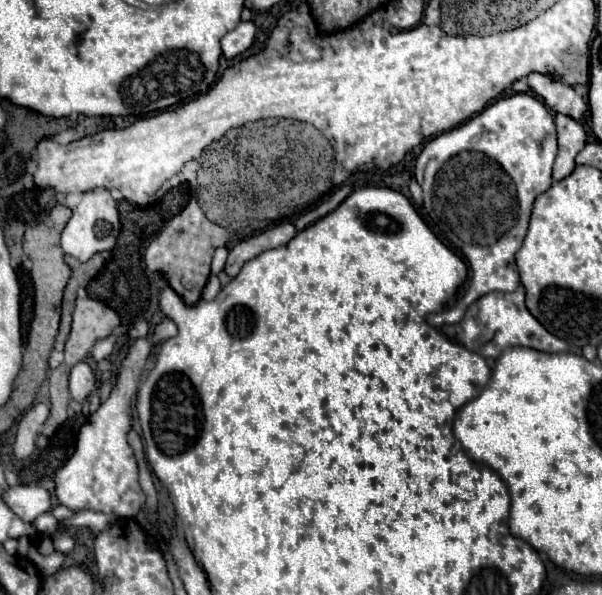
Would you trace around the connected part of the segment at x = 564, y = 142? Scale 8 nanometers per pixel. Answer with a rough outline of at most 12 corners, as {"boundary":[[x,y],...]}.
{"boundary":[[556,114],[558,154],[552,178],[574,170],[574,158],[586,144],[576,120]]}

